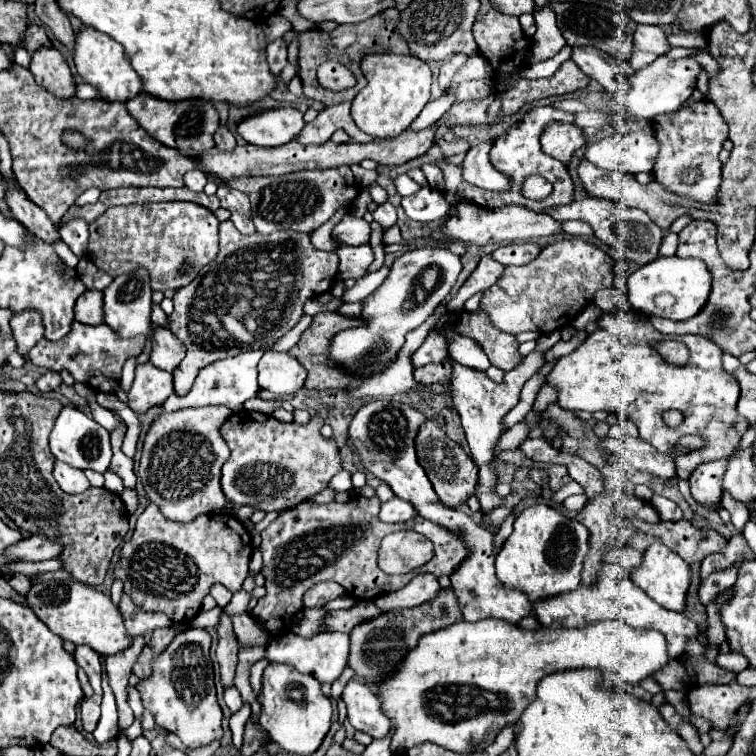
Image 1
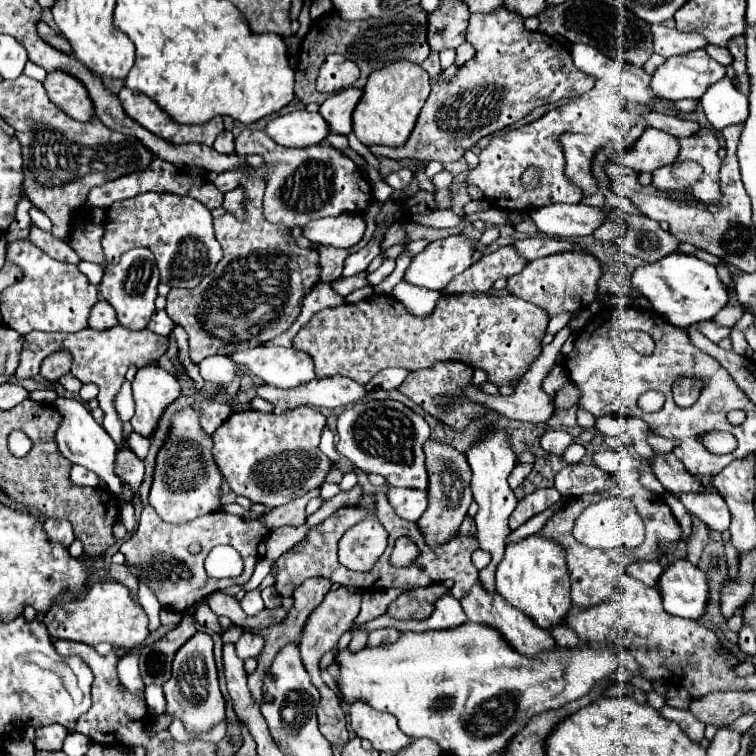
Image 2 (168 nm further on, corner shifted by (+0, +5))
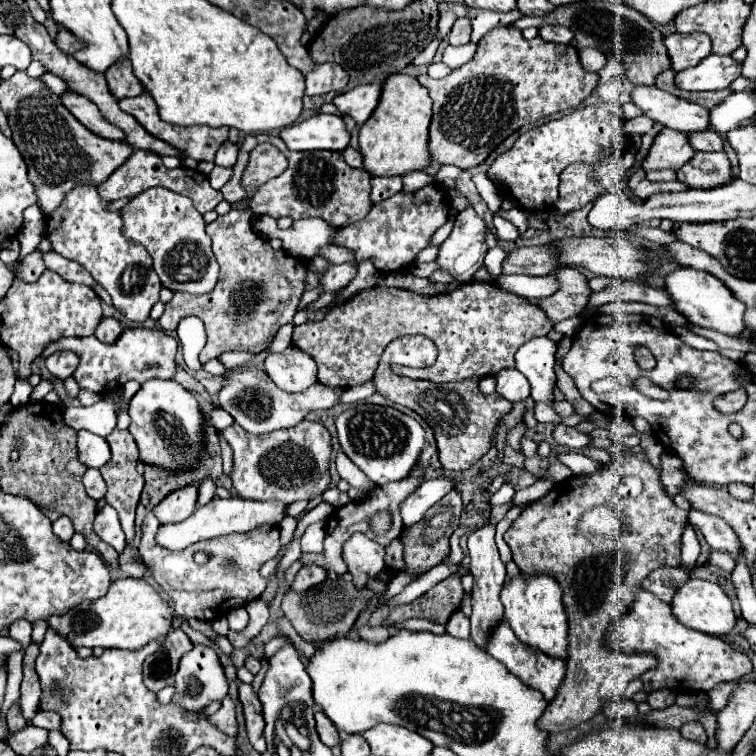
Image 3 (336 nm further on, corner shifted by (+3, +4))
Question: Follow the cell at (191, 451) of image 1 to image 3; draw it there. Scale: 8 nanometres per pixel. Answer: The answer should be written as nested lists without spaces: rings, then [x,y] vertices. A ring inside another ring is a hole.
[[[186,486],[182,490],[176,490],[168,494],[152,512],[158,518],[160,524],[172,524],[182,522],[196,510],[196,498],[198,498],[198,486]]]

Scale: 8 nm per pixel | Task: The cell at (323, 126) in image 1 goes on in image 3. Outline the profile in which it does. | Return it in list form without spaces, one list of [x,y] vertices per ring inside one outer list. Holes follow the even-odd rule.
[[[382,84],[356,86],[344,94],[338,94],[334,98],[334,104],[344,116],[352,116],[356,124],[364,124],[380,102],[380,90],[382,90]]]

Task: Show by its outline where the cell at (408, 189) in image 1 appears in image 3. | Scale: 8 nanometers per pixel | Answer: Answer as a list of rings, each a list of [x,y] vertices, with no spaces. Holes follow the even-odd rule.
[[[394,176],[394,178],[372,178],[372,192],[370,192],[370,202],[378,204],[390,196],[394,196],[396,192],[402,190],[402,178]]]

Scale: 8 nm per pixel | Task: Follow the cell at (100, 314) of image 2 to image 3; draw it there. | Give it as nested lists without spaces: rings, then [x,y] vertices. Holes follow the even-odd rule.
[[[102,318],[94,336],[100,342],[112,344],[112,342],[116,342],[116,336],[120,336],[120,334],[122,334],[122,326],[120,326],[118,320],[114,320],[114,318]]]

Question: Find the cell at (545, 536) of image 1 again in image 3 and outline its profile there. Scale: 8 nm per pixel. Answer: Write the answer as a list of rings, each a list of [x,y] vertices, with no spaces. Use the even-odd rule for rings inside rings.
[[[518,574],[510,584],[504,584],[500,594],[506,608],[506,622],[514,630],[520,642],[552,656],[566,660],[568,658],[568,618],[562,606],[562,588],[552,576],[526,576]]]

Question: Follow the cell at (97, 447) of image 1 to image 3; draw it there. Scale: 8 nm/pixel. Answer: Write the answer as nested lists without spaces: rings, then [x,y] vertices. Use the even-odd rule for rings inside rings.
[[[88,430],[77,432],[77,450],[80,462],[84,462],[88,468],[102,468],[110,460],[108,442]]]

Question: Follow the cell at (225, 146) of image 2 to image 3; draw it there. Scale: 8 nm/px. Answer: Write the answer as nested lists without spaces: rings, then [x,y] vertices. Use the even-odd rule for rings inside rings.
[[[226,142],[216,152],[214,164],[218,164],[218,166],[234,166],[236,164],[236,156],[238,156],[238,146],[232,144],[232,142]]]

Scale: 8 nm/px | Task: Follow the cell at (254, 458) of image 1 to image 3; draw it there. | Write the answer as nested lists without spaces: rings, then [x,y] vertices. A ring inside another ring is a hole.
[[[302,420],[292,428],[274,430],[262,436],[246,434],[238,424],[228,426],[222,436],[228,440],[234,452],[234,470],[230,474],[232,484],[240,498],[246,500],[312,500],[326,492],[330,484],[328,462],[332,454],[330,434],[320,422]]]

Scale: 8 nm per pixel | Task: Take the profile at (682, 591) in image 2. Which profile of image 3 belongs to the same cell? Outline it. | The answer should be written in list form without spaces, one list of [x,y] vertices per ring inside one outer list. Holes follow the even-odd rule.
[[[690,578],[676,592],[676,596],[672,600],[672,612],[688,628],[694,628],[694,630],[698,630],[702,634],[710,634],[710,636],[726,636],[732,632],[732,628],[736,624],[732,602],[724,594],[724,590],[714,582],[706,582],[706,580],[698,580],[698,578]]]

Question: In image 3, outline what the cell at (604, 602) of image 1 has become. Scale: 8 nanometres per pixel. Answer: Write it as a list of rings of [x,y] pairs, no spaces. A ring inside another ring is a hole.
[[[642,590],[630,608],[630,612],[616,624],[616,628],[610,634],[610,644],[618,646],[624,652],[652,652],[658,658],[658,668],[652,672],[646,672],[642,676],[644,692],[654,690],[674,690],[674,692],[708,692],[720,682],[734,682],[748,674],[752,670],[750,658],[730,646],[728,642],[700,634],[682,622],[678,622],[672,614],[672,608],[658,600],[654,594]]]

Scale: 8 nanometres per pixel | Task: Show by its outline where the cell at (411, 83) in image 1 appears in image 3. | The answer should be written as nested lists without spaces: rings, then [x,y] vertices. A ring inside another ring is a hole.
[[[392,74],[384,82],[384,90],[382,90],[378,108],[360,128],[360,154],[364,158],[364,170],[370,172],[372,178],[374,176],[404,176],[414,170],[426,170],[432,162],[430,150],[428,150],[430,118],[432,118],[432,100],[428,96],[428,90],[422,88],[414,76]]]

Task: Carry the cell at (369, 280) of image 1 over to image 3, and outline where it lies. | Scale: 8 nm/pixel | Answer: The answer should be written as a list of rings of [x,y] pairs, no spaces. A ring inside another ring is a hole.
[[[426,186],[416,192],[398,192],[376,204],[360,222],[338,228],[334,244],[352,250],[355,253],[353,262],[357,265],[368,259],[382,274],[398,272],[404,270],[404,266],[412,266],[418,252],[430,246],[432,234],[448,220],[448,214],[450,200],[446,190],[440,186]]]

